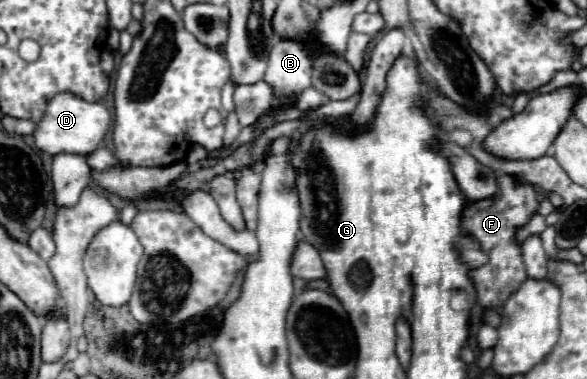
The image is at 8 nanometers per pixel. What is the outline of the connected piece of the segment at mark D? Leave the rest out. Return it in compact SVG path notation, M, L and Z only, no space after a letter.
M58 93L48 101L46 111L42 119L36 123L32 137L34 145L48 155L58 155L62 151L84 155L92 153L102 145L108 127L110 127L110 113L102 103L90 103L74 93Z

